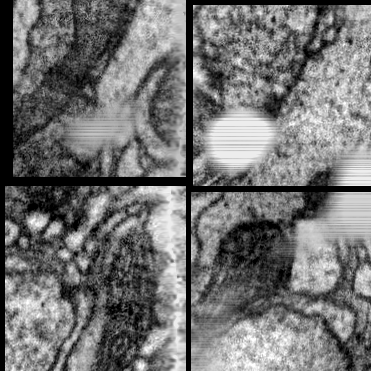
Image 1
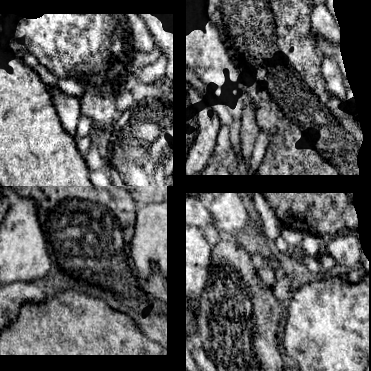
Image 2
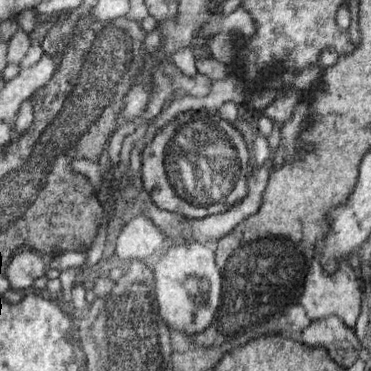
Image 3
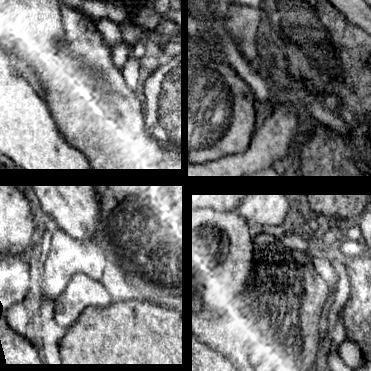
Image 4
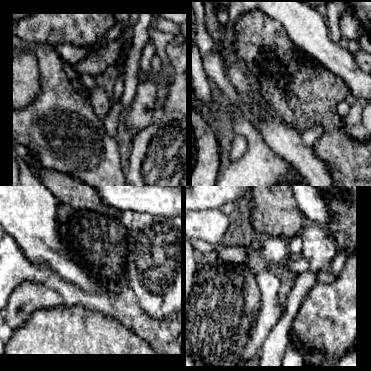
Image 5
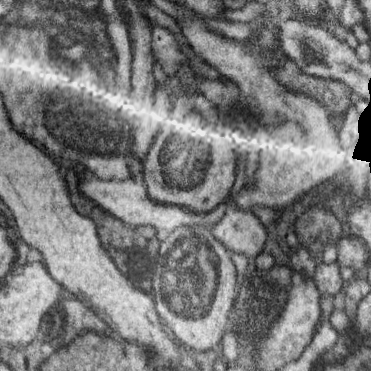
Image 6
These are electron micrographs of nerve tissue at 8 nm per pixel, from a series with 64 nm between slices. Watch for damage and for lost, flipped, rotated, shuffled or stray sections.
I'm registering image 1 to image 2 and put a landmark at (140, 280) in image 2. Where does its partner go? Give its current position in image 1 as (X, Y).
(196, 304)

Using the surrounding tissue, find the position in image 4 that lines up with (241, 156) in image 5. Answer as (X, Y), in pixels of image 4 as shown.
(273, 116)

